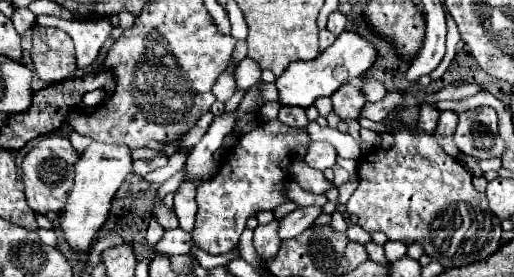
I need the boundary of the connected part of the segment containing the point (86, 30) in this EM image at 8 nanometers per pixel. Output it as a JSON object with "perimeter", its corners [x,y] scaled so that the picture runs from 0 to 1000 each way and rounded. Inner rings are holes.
{"perimeter":[[[74,58],[70,87],[82,94],[109,94],[121,101],[148,166],[148,217],[152,245],[175,245],[183,217],[195,195],[198,159],[210,144],[218,94],[210,65],[191,65],[187,72],[160,72],[160,79],[132,79],[125,65],[105,65],[105,58]]]}

